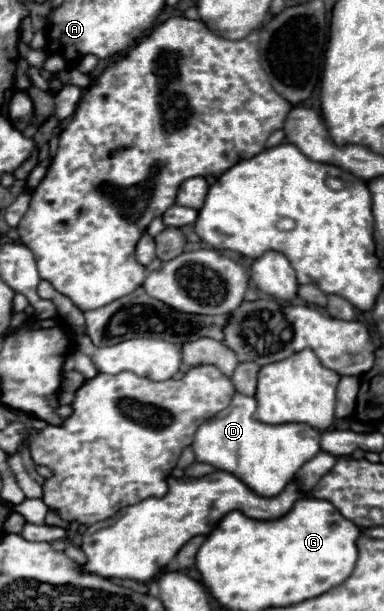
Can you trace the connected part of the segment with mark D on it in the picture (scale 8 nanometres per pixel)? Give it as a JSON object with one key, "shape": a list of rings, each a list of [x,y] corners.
{"shape":[[[235,394],[225,410],[199,426],[191,448],[197,462],[225,470],[237,476],[255,494],[273,498],[281,494],[295,472],[319,452],[319,432],[307,424],[263,424],[255,420],[255,408],[255,398]]]}

